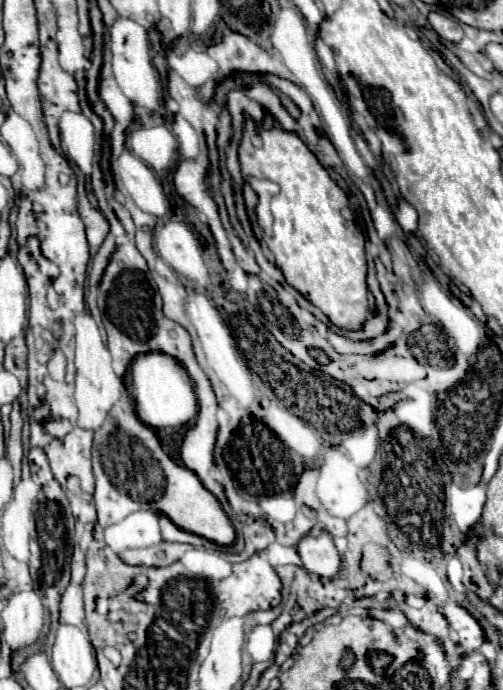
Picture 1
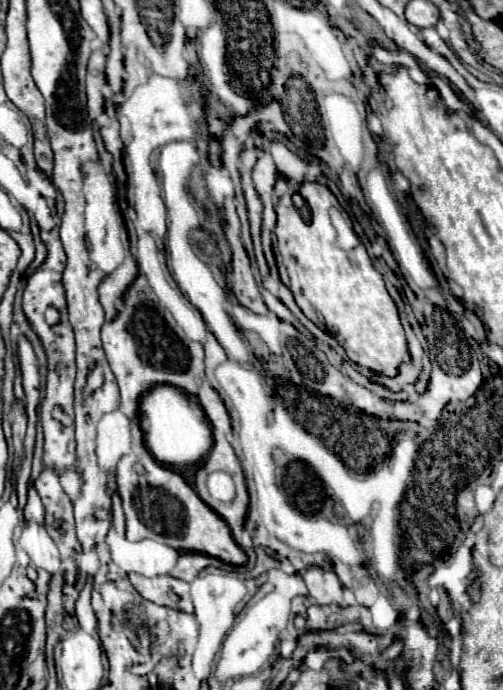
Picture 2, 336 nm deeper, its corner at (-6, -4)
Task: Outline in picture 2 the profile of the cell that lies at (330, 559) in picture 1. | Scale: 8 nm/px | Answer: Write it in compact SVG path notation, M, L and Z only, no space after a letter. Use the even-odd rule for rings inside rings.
M309 567L301 573L309 595L317 605L341 605L343 603L343 587L339 577L321 567Z

